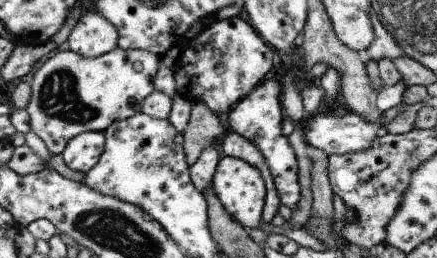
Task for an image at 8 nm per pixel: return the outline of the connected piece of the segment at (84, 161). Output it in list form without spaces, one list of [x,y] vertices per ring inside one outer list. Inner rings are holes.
[[[83,132],[70,139],[60,154],[67,167],[86,174],[101,157],[104,143],[104,132]]]

